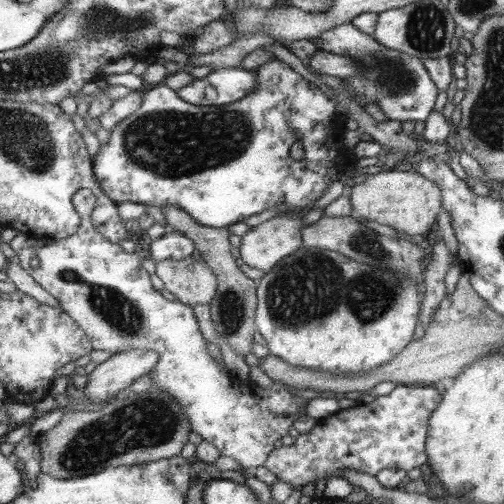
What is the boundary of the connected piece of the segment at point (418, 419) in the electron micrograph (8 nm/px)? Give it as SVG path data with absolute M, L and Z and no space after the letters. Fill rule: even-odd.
M397 384L389 394L378 395L372 402L360 402L319 420L309 433L296 437L292 445L274 450L264 467L293 490L320 479L340 477L346 469L369 476L377 476L385 469L408 473L426 464L429 418L439 404L440 392L436 388Z

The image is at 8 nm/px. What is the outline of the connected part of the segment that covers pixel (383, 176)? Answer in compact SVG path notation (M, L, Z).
M383 169L347 190L350 194L353 215L360 220L374 220L378 224L391 226L402 236L426 236L426 232L436 222L436 216L440 214L442 206L440 187L416 171Z

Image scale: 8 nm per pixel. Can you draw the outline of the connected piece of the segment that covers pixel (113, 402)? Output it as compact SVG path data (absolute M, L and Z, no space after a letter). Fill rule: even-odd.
M152 386L140 393L126 392L109 399L108 405L96 412L68 410L54 418L52 427L33 437L41 451L41 473L68 479L97 474L110 467L138 466L173 458L181 454L191 431L192 423L181 403L169 391Z

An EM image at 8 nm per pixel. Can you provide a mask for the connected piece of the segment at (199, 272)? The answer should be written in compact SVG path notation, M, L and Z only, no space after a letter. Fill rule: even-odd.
M189 257L184 261L159 261L155 274L161 278L163 286L188 306L210 304L216 296L217 275L206 262L196 262Z

